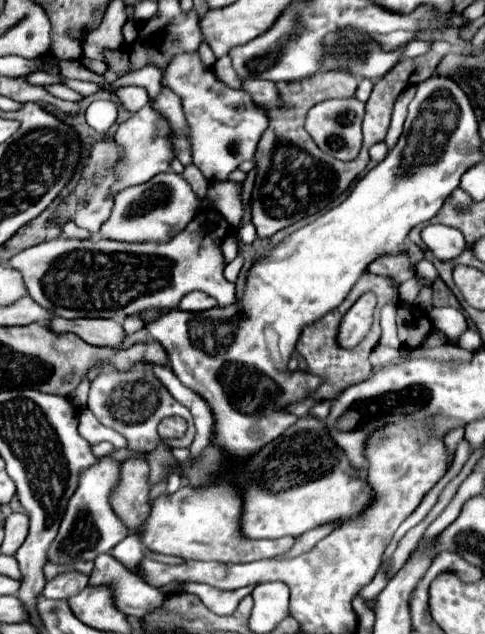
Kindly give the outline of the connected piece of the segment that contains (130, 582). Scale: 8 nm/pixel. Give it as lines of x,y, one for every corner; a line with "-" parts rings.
100,554
94,560
94,570
90,574
90,586
110,586
116,596
116,606
136,618
144,618
148,612
160,610
164,606
166,594
160,588
144,582
134,572
126,570
110,554

